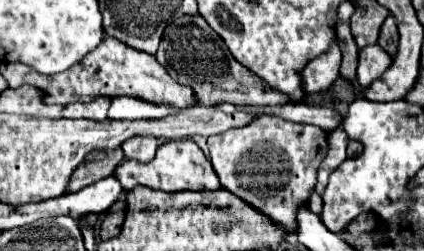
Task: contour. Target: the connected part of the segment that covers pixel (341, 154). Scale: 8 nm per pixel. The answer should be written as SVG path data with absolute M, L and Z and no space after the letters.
M335 129L335 131L329 133L329 153L323 159L317 173L315 191L319 195L322 195L325 190L329 173L347 159L347 143L349 143L349 137L347 137L347 133L343 129Z

